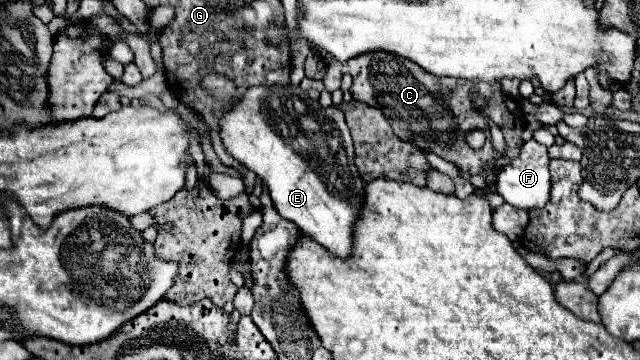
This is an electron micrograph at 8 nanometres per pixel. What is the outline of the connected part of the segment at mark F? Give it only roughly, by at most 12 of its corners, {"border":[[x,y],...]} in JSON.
{"border":[[535,140],[497,174],[515,208],[543,208],[551,192],[547,148]]}

